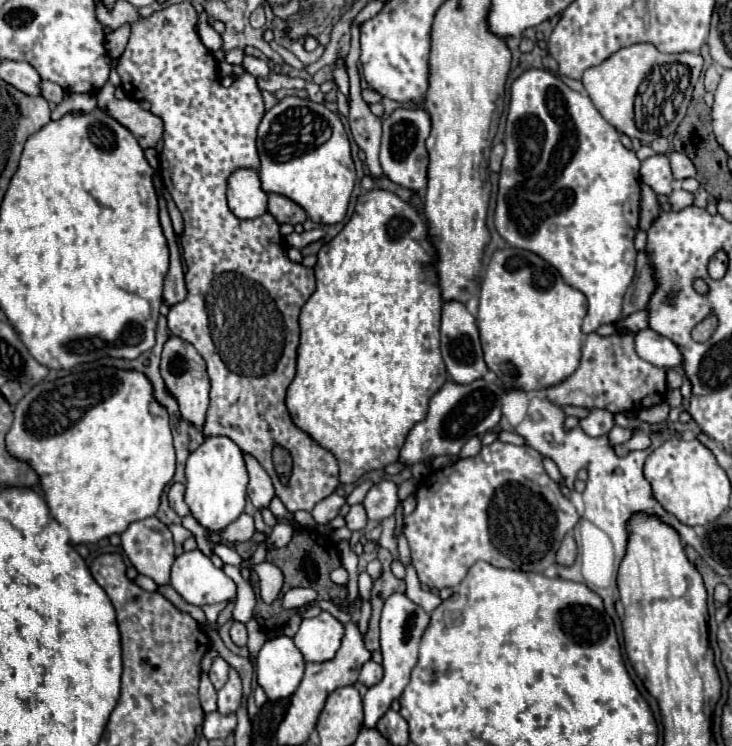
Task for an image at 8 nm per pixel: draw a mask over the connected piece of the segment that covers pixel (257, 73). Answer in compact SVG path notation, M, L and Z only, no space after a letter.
M245 56L243 68L245 68L249 74L253 74L255 78L263 78L263 80L267 80L269 74L271 74L269 64L263 62L263 60L259 60L259 58L253 58L253 56Z

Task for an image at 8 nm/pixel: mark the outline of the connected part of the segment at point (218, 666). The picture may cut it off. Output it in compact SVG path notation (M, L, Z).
M215 658L211 670L209 670L209 678L215 686L215 690L221 690L223 684L227 682L227 672L229 672L229 664L223 658Z

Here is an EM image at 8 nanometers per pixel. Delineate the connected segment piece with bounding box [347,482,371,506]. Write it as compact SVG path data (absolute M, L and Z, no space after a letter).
M361 482L349 496L347 496L347 502L353 506L353 504L359 504L359 502L363 502L363 498L365 498L365 494L367 494L367 490L371 488L371 482Z

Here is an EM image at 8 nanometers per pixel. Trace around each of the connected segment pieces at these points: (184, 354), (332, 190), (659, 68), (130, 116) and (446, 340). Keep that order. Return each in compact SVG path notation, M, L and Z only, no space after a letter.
M171 336L165 342L163 356L161 356L161 376L171 390L171 394L179 402L179 412L185 420L193 422L197 428L201 428L201 422L205 422L205 414L209 408L209 376L205 368L205 360L199 356L199 352L185 340Z
M287 96L279 100L271 110L265 112L259 134L257 134L257 150L261 158L259 178L261 188L265 192L277 192L293 202L297 202L315 224L339 224L343 222L349 206L349 198L355 186L355 164L351 160L351 148L347 132L339 120L339 116L327 110L323 104L311 102L307 98Z
M641 42L621 48L599 66L587 68L583 74L583 86L611 126L631 138L639 138L643 144L651 144L657 136L675 134L691 102L693 86L701 68L701 54L661 54L653 44Z
M107 82L99 90L99 108L107 108L107 112L121 122L125 128L133 132L143 148L155 146L163 138L163 120L149 110L143 110L135 100L113 98L113 84Z
M447 300L443 304L443 320L441 320L441 354L447 366L449 376L455 382L473 382L487 374L487 364L483 360L483 350L479 342L479 328L475 318L469 314L467 306L459 300Z

